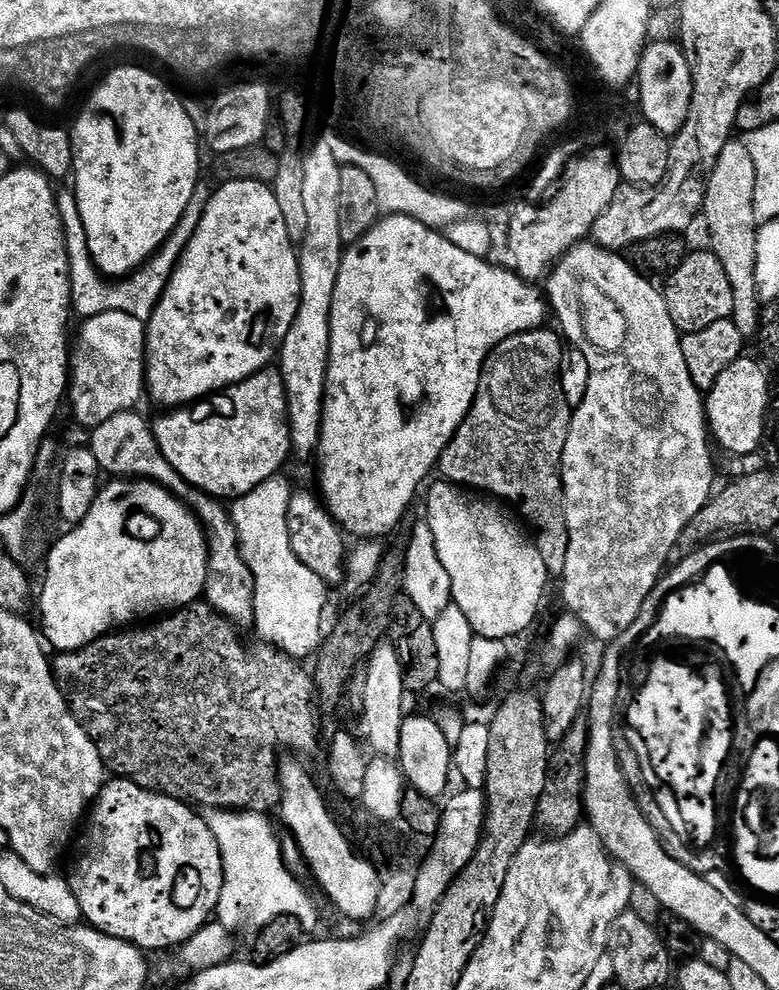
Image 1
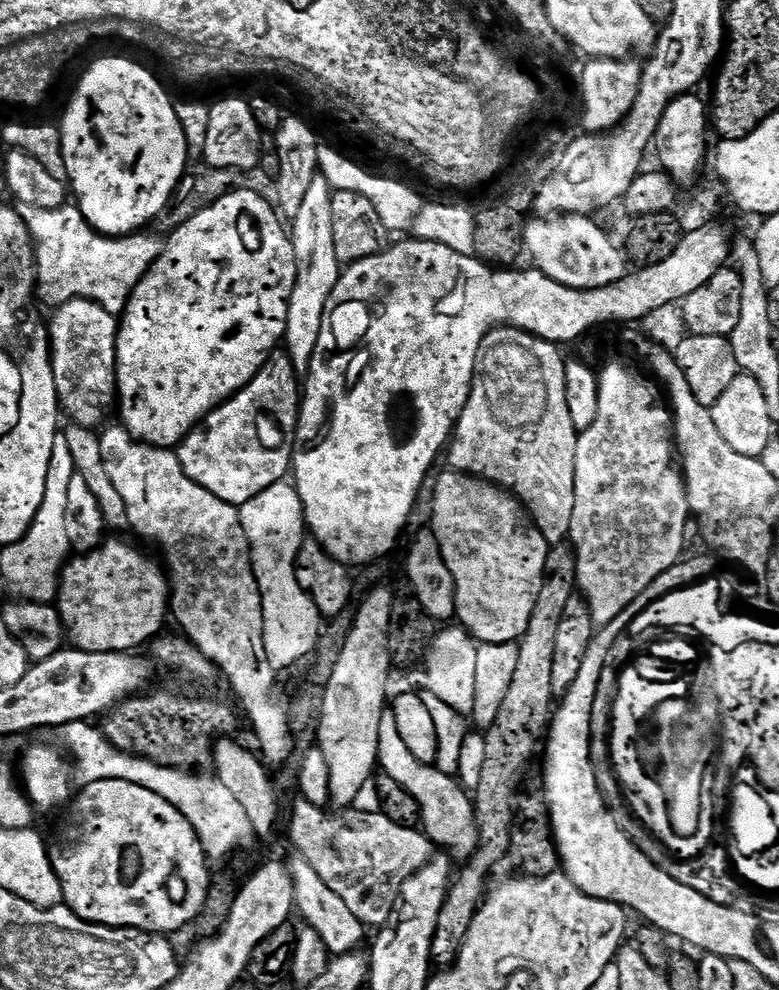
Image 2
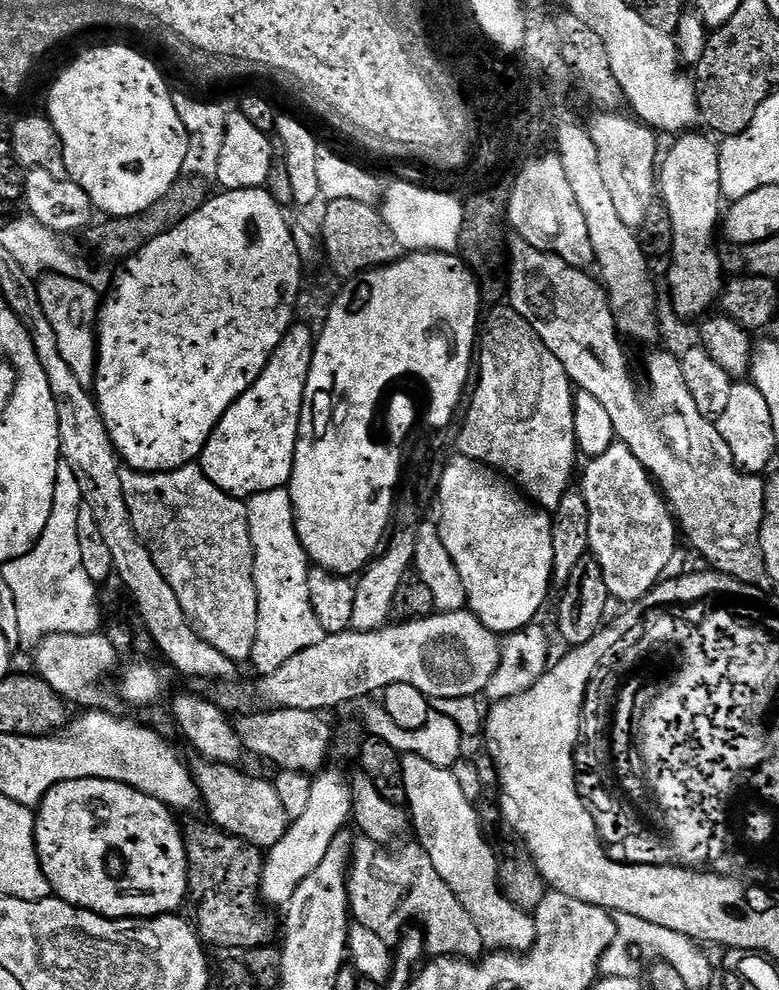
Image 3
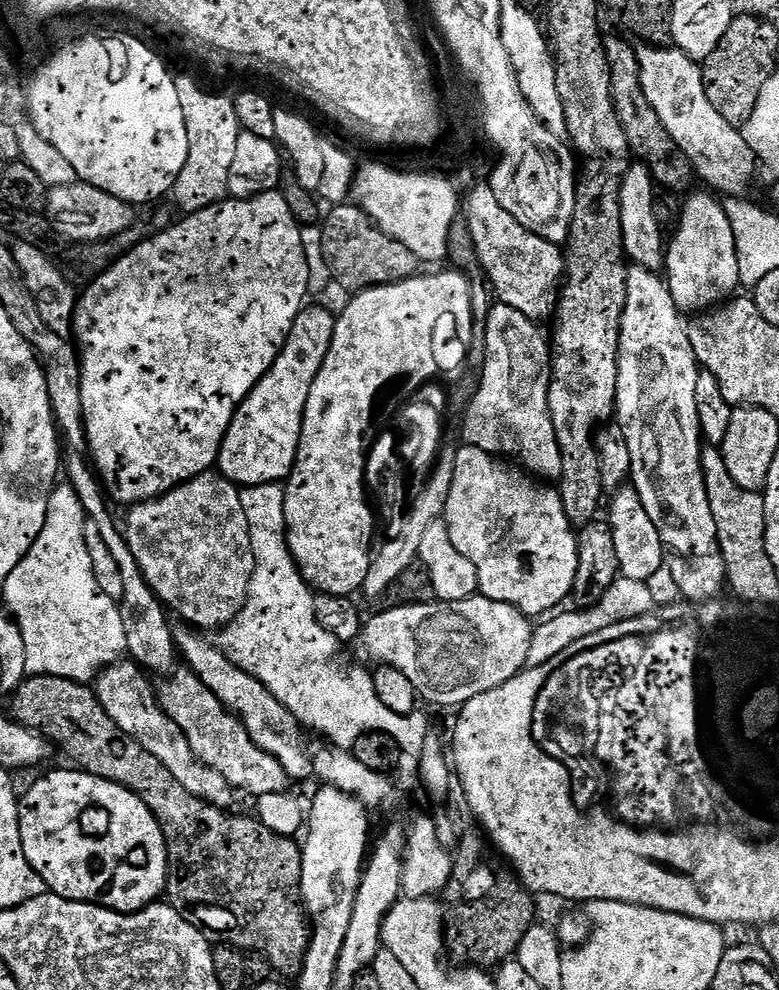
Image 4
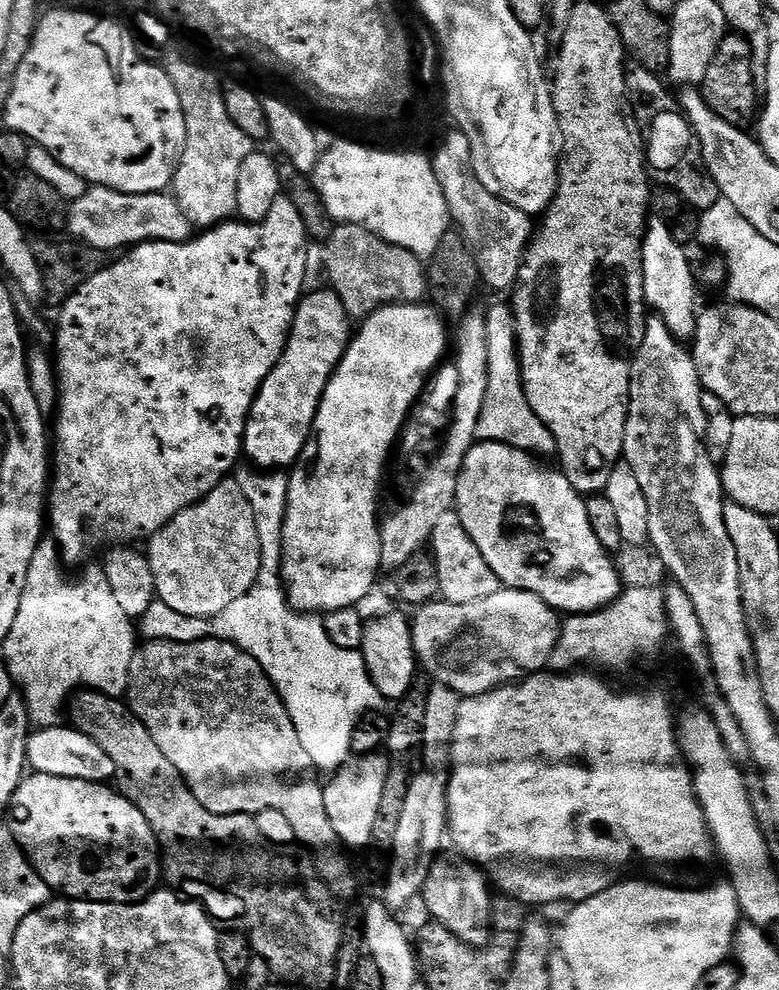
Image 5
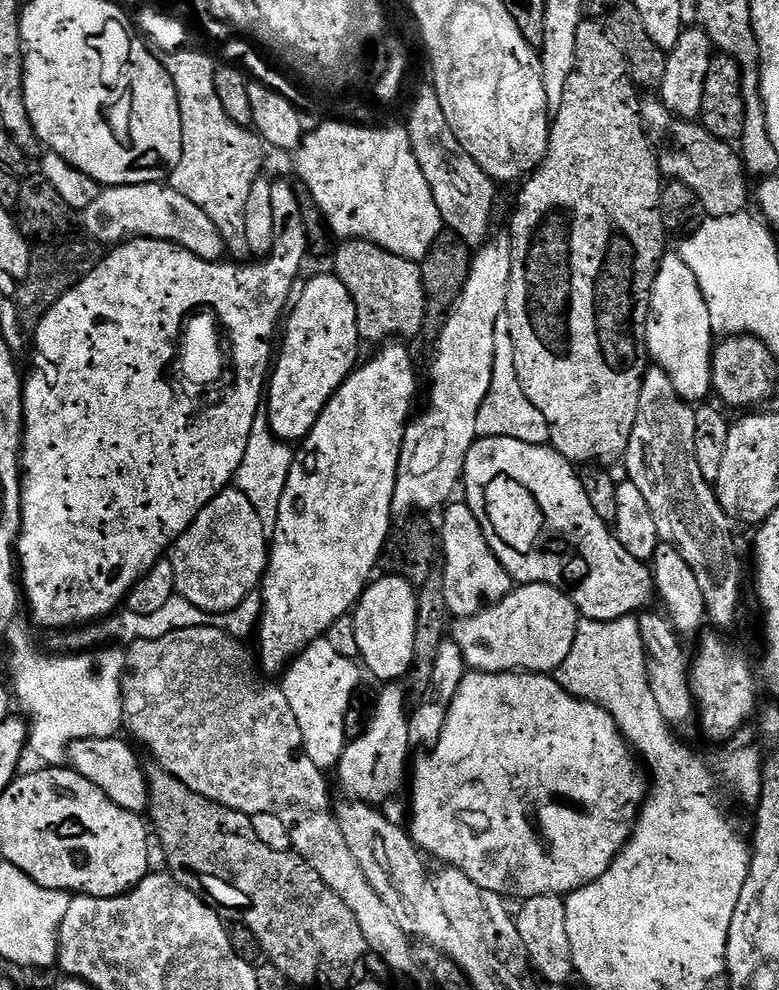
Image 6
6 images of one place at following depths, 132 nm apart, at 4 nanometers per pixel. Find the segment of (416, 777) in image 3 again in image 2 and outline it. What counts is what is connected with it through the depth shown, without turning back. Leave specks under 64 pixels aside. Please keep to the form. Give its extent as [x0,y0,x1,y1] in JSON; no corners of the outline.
[378,710,480,861]

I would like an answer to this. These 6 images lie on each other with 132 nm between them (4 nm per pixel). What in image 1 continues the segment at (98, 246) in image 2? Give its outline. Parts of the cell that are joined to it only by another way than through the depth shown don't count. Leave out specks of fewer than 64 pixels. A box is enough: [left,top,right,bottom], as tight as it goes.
[70,258,166,321]

